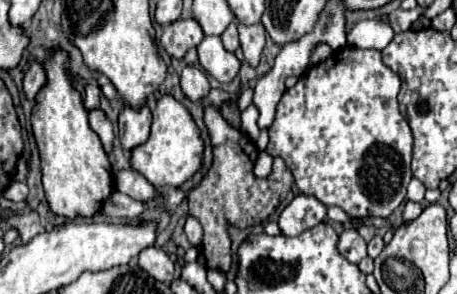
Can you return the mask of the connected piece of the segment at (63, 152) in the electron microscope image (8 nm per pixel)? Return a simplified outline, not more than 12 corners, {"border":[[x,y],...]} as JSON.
{"border":[[65,52],[47,58],[31,124],[49,208],[99,214],[113,174]]}

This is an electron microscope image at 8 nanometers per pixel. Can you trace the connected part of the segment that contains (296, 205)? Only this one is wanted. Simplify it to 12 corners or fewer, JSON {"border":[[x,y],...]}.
{"border":[[295,196],[281,212],[285,236],[323,222],[323,204],[315,196]]}

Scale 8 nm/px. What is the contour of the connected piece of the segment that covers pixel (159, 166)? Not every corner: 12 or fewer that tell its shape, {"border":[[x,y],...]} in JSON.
{"border":[[165,94],[131,166],[157,188],[197,172],[203,140],[191,114]]}

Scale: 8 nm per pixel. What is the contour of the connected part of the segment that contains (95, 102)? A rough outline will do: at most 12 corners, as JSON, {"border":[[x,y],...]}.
{"border":[[97,82],[85,84],[85,106],[99,108]]}

